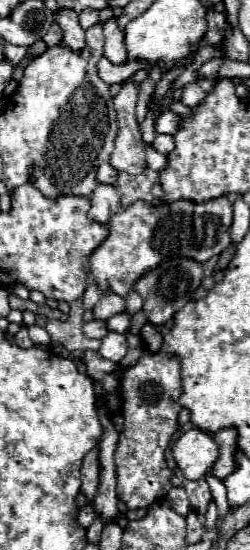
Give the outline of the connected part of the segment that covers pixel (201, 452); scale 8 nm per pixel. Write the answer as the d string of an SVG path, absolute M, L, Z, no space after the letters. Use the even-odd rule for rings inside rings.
M192 428L176 440L172 456L188 480L200 480L216 462L218 446L208 432Z

